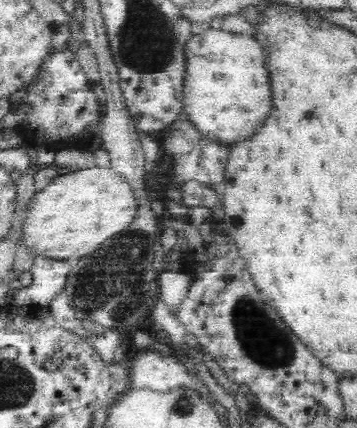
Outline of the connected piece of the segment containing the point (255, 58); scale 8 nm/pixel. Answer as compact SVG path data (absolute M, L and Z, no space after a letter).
M214 25L199 34L189 34L181 53L183 53L181 110L191 124L205 138L224 144L253 134L253 130L261 126L261 118L265 118L265 114L269 112L269 82L257 42L251 37L231 33Z

